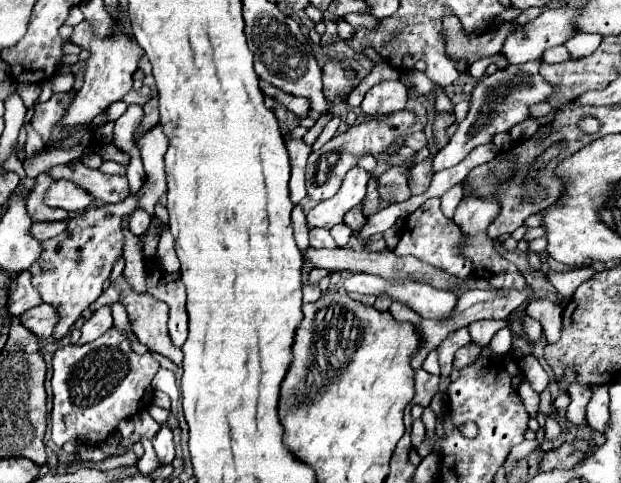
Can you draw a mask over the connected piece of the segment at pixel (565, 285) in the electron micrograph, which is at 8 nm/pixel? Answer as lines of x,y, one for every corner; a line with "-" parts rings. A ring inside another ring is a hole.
584,267
568,272
548,274
546,277
561,297
572,298
576,288
595,273
596,271
591,267

